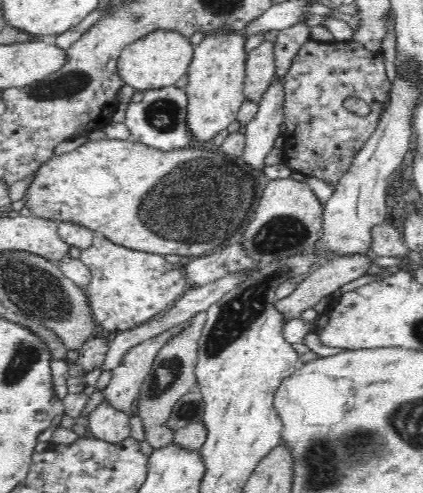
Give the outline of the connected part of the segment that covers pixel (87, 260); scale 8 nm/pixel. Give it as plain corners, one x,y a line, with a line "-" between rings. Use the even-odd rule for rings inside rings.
98,232
94,233
91,247
84,249
78,258
92,275
88,293
88,306
91,308
92,318
97,325
109,331
125,331
141,325
160,311
163,312
164,309
170,308
180,298
180,295
189,289
182,268
167,261
164,255
133,251
115,245

